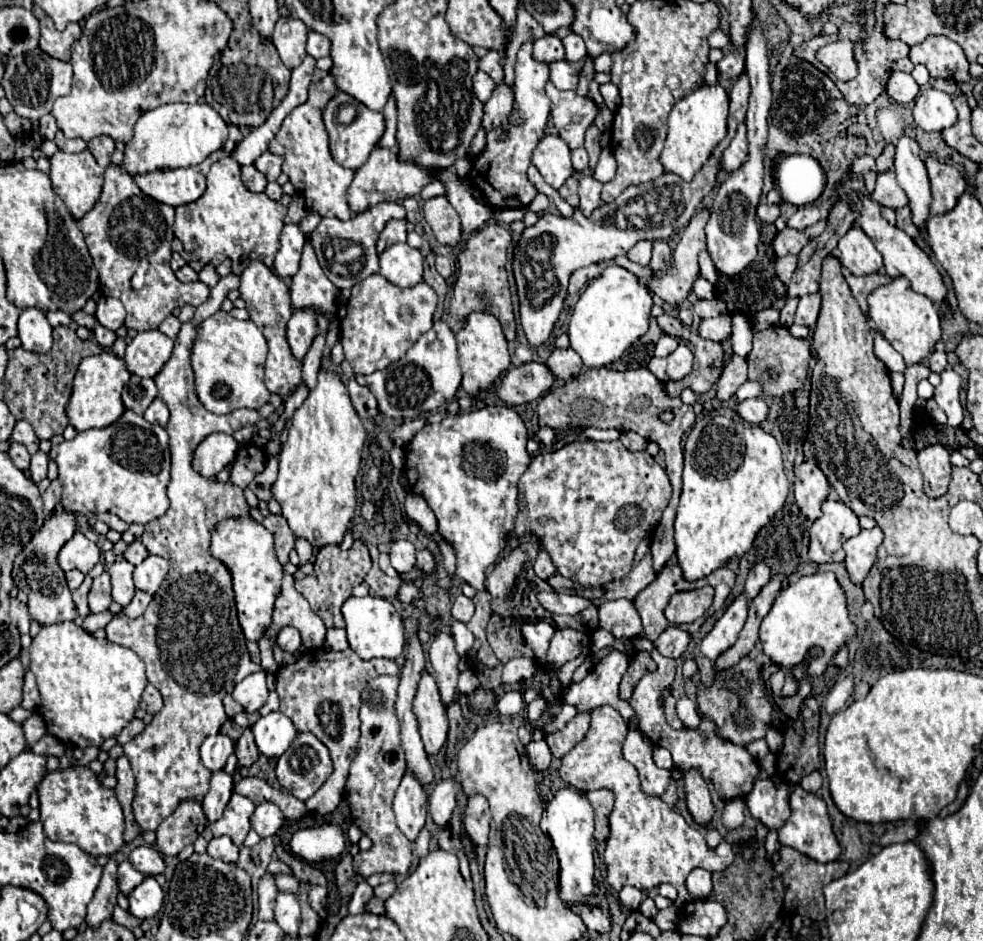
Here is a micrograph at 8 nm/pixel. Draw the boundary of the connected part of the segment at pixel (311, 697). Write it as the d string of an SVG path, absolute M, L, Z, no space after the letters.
M310 649L300 653L300 657L292 663L292 665L282 665L276 673L276 693L280 697L280 711L290 717L290 721L294 723L294 727L300 733L314 733L330 751L330 757L334 761L334 771L325 781L324 785L308 800L305 801L307 809L311 812L326 815L333 812L341 800L347 777L349 775L350 763L356 755L356 745L358 745L358 737L360 737L360 719L358 719L358 711L360 711L360 693L366 685L366 681L370 681L372 677L378 675L398 675L398 665L392 659L370 659L364 661L360 659L352 649L346 651L330 651L330 649Z

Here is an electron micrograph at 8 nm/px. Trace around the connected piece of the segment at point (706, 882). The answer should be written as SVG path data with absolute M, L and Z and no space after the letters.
M692 869L686 877L686 889L692 899L708 899L712 891L712 873L706 869Z

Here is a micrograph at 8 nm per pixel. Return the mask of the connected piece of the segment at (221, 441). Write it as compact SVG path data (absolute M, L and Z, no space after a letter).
M214 433L206 437L198 449L194 451L194 461L192 467L198 471L202 477L212 479L216 477L224 467L228 467L238 451L238 443L234 441L232 435L224 433Z

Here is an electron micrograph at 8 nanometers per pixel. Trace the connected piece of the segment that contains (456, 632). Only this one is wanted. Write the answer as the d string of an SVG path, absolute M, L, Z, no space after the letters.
M452 621L452 637L456 643L456 651L460 657L466 657L468 651L472 649L474 635L468 631L468 627L462 621Z

